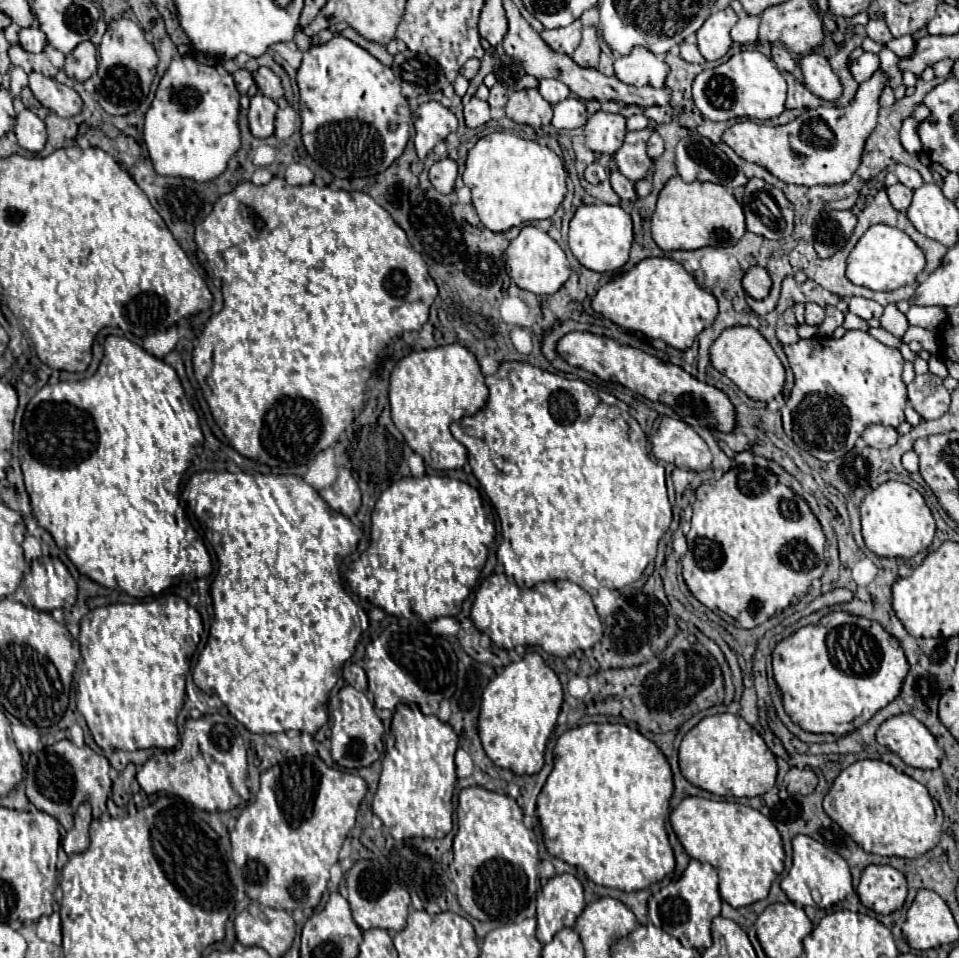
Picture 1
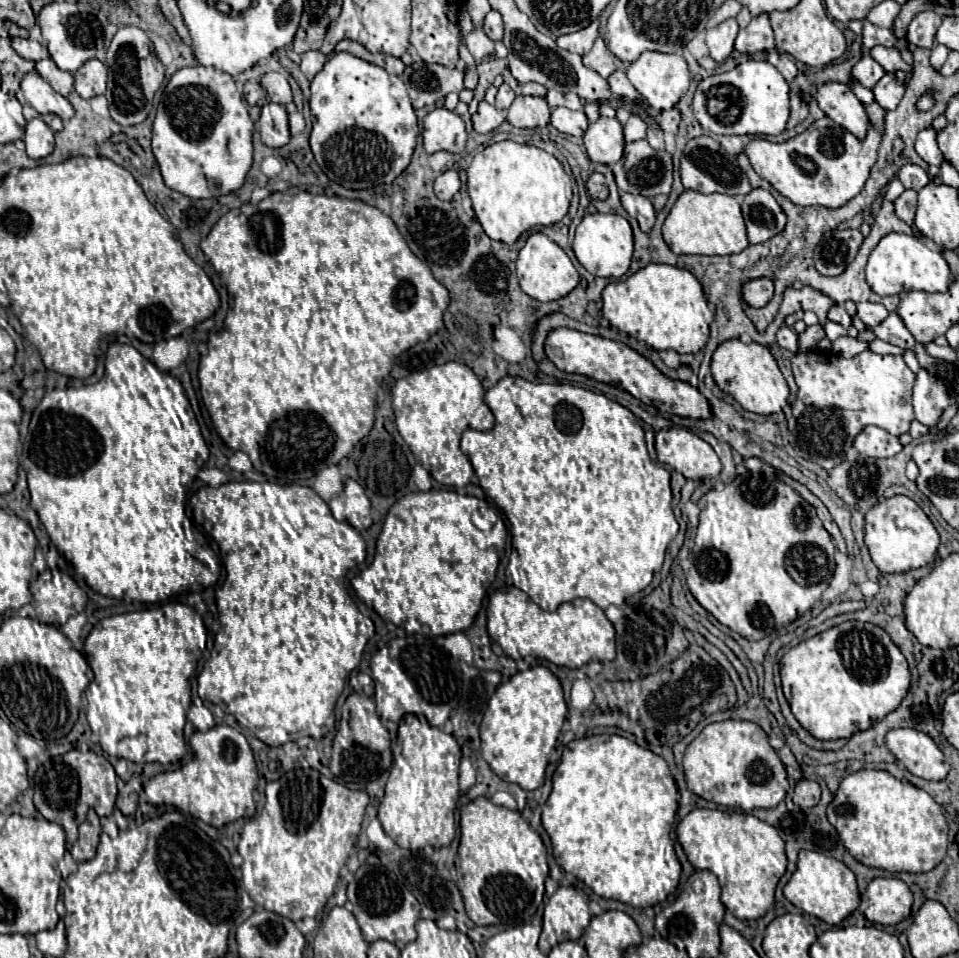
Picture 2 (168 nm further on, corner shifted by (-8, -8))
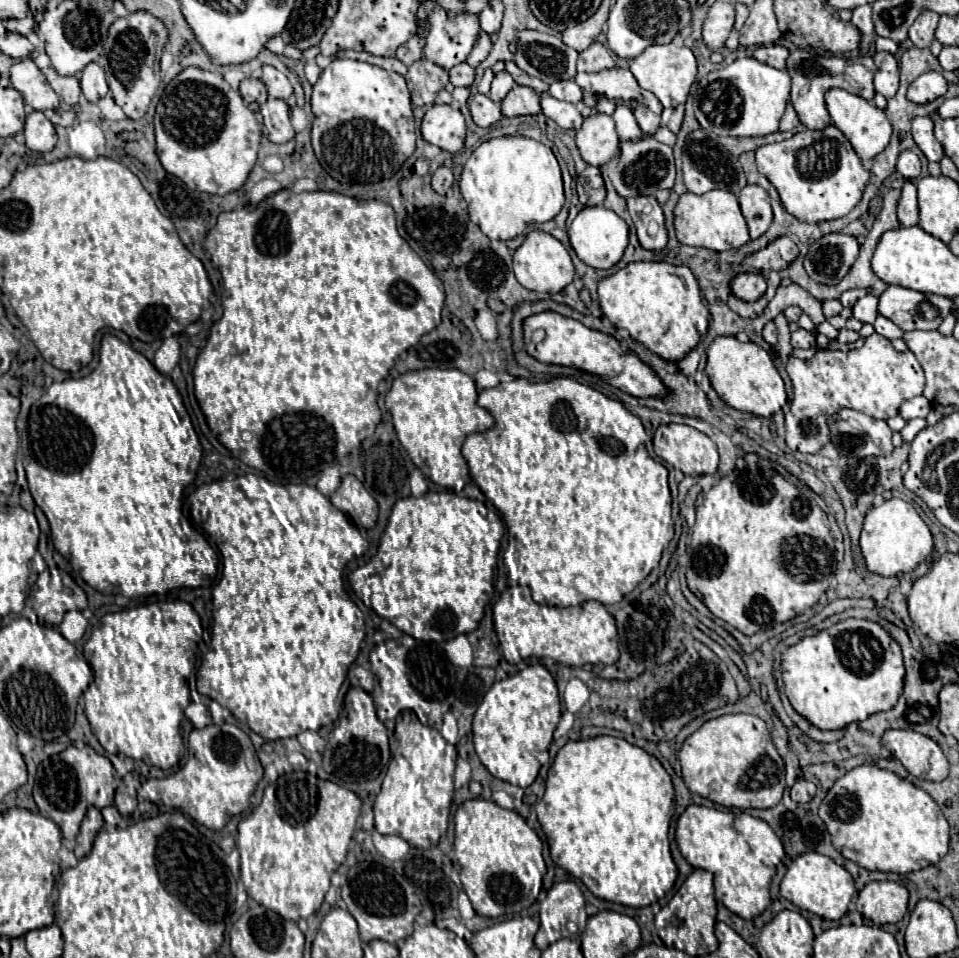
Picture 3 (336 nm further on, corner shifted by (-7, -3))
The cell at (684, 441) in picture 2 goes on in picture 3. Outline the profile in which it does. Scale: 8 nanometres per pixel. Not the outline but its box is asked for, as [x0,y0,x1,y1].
[653,424,719,476]

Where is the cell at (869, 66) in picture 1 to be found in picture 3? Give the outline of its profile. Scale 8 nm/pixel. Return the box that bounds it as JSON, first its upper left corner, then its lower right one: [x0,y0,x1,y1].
[787,48,875,130]

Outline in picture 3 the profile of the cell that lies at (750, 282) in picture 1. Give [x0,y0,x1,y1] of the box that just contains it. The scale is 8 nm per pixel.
[731,272,765,302]

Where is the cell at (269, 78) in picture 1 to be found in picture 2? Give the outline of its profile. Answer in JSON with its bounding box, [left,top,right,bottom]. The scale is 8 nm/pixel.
[260,73,292,105]

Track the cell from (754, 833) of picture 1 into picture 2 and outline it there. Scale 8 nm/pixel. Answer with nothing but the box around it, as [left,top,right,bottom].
[676,809,786,919]

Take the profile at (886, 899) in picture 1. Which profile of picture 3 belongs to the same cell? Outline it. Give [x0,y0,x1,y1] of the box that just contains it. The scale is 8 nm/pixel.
[857,882,909,924]

